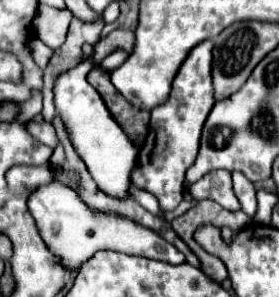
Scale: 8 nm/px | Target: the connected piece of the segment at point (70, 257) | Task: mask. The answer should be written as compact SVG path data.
M49 182L35 188L27 198L27 206L37 222L43 240L55 252L55 256L59 256L63 264L67 264L71 272L75 272L77 266L89 260L97 250L115 250L123 254L161 260L167 264L185 262L183 254L173 244L167 244L167 240L163 240L157 232L139 224L131 224L131 220L123 220L121 216L99 218L99 212L91 212L91 208L79 198L79 194L61 182Z

